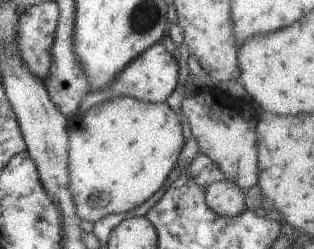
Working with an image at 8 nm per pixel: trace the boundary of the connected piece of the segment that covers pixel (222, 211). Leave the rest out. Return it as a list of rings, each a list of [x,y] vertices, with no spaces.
[[[228,180],[213,182],[205,189],[208,207],[220,217],[238,217],[248,209],[246,192]]]

